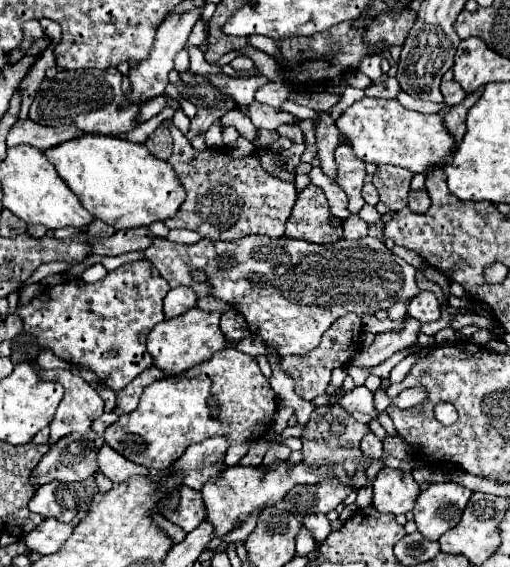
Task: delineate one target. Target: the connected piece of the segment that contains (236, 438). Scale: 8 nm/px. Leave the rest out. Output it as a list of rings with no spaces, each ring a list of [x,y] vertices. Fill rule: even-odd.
[[[229,309],[221,315],[220,328],[230,347],[221,349],[213,359],[199,363],[185,375],[167,377],[145,387],[135,411],[119,417],[117,423],[105,429],[105,443],[133,463],[153,471],[165,471],[183,451],[207,437],[223,435],[231,445],[257,441],[271,429],[271,419],[277,409],[277,399],[269,387],[269,379],[261,373],[251,355],[233,346],[251,335],[243,315]]]

